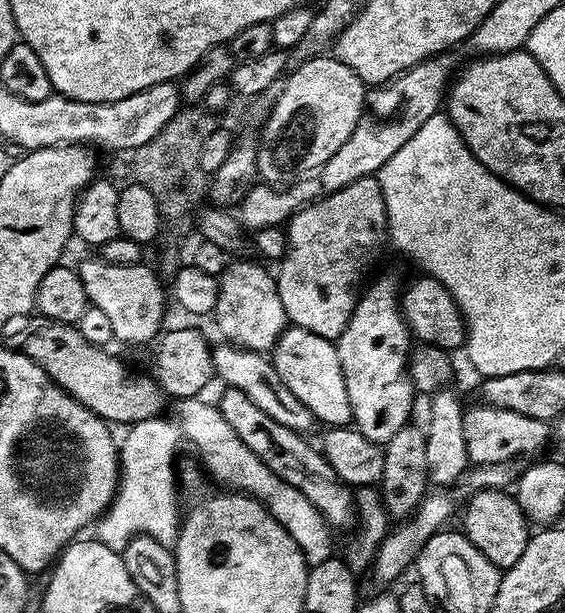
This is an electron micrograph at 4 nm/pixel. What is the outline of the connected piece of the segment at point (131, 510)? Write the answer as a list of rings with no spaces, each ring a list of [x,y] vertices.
[[[166,417],[132,424],[119,443],[119,482],[108,511],[96,520],[95,537],[118,553],[136,535],[150,535],[166,545],[176,544],[181,531],[183,507],[177,504],[179,475],[173,471],[177,459],[177,427]]]

